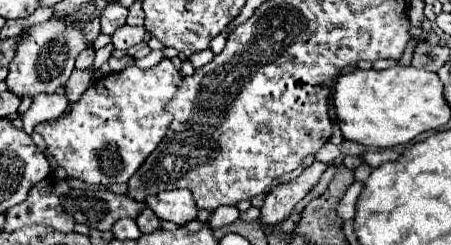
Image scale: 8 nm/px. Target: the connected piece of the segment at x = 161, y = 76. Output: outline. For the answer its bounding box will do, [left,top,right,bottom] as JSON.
[36,58,180,188]

